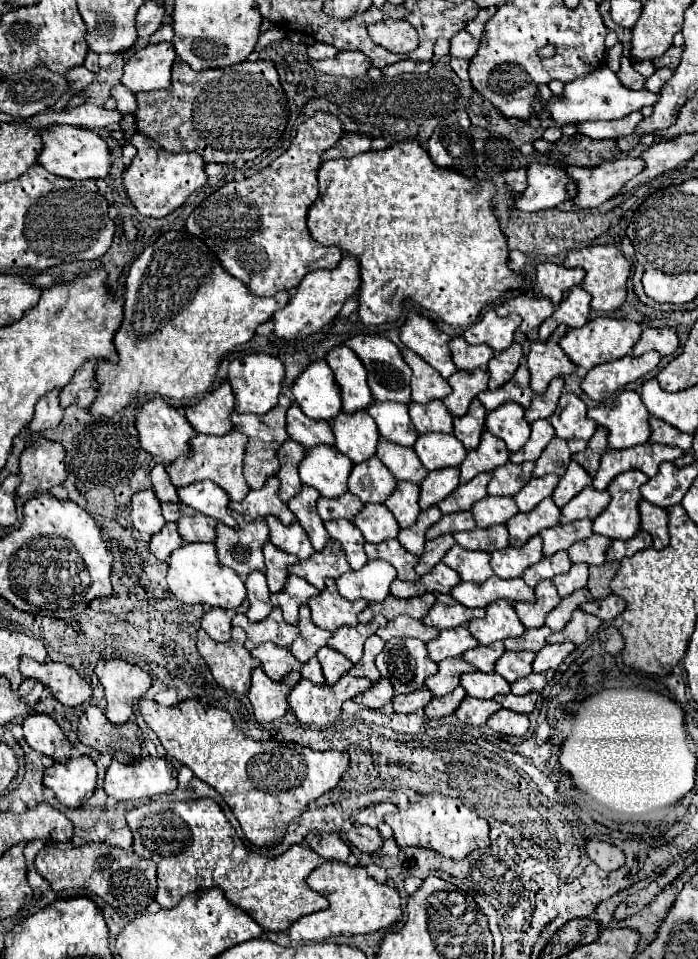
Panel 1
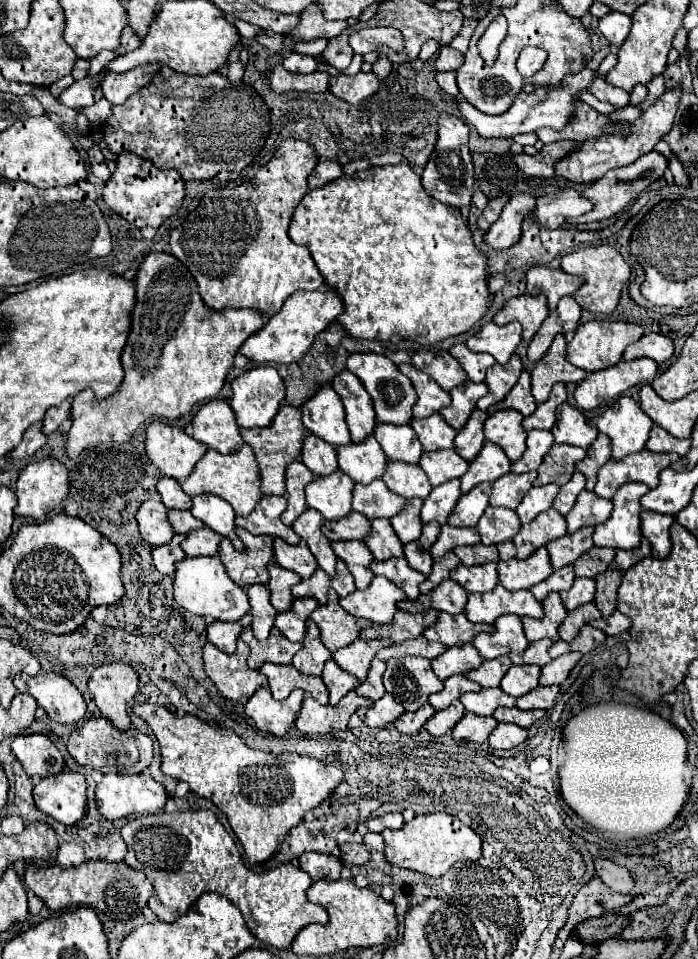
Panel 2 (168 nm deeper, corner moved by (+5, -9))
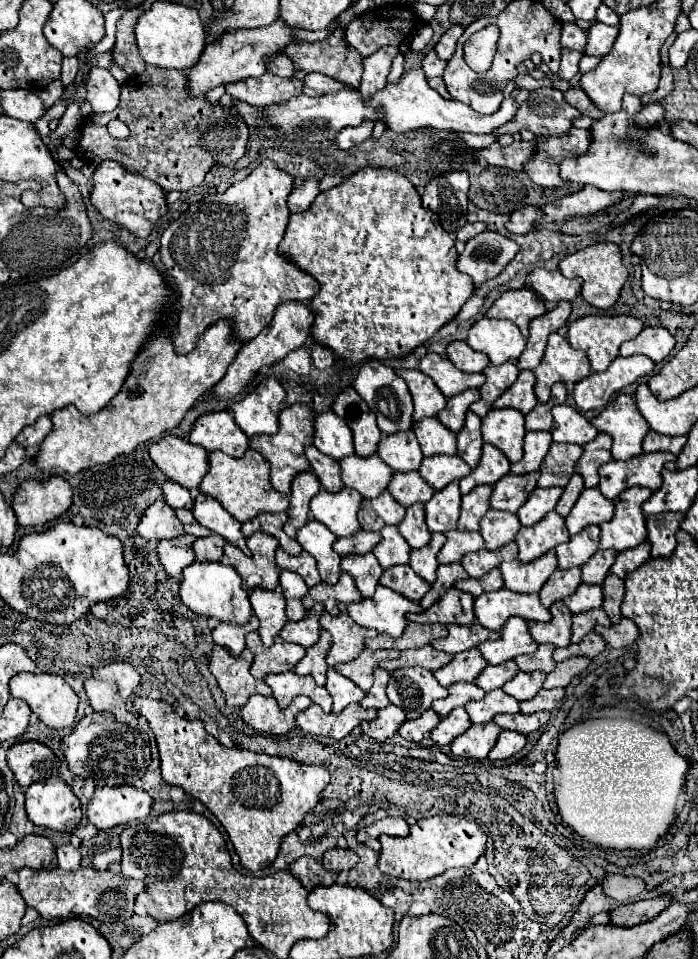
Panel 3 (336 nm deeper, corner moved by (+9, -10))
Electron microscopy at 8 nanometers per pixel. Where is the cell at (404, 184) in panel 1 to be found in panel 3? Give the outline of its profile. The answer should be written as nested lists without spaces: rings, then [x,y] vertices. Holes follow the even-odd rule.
[[[367,166],[367,168],[359,170],[359,172],[355,172],[353,176],[349,176],[339,186],[335,186],[335,188],[331,188],[327,192],[321,192],[315,198],[315,202],[305,212],[293,214],[289,218],[289,226],[287,226],[285,238],[281,240],[281,244],[279,244],[277,250],[279,250],[279,254],[289,256],[289,260],[297,268],[301,268],[303,272],[307,272],[309,276],[313,276],[319,282],[321,290],[319,290],[319,294],[309,304],[309,308],[311,308],[311,312],[315,316],[315,322],[311,326],[311,334],[309,336],[319,346],[327,346],[329,350],[333,350],[333,354],[339,356],[341,360],[347,360],[347,362],[341,362],[343,366],[355,366],[355,364],[363,362],[365,358],[377,358],[377,360],[405,358],[417,346],[421,346],[423,342],[427,342],[441,326],[445,326],[447,322],[451,322],[457,316],[457,312],[461,310],[461,306],[473,294],[473,280],[469,280],[469,276],[465,276],[465,274],[457,272],[457,268],[453,268],[453,264],[457,260],[455,240],[449,234],[445,234],[445,230],[441,230],[441,222],[437,220],[437,216],[433,216],[433,212],[429,212],[429,210],[425,210],[421,206],[421,198],[417,194],[417,190],[413,188],[413,184],[401,172],[387,170],[387,168]]]

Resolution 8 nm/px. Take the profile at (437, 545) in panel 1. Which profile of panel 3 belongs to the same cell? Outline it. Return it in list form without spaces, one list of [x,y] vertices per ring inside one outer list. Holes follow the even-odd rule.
[[[441,564],[437,570],[437,580],[433,582],[431,590],[421,598],[423,610],[427,610],[433,602],[437,602],[445,594],[445,590],[449,590],[457,580],[463,580],[467,576],[469,574],[463,570],[461,564]]]

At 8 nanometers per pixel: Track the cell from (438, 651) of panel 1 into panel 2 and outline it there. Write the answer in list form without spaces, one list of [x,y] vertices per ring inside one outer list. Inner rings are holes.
[[[471,643],[457,645],[457,647],[447,647],[445,653],[435,657],[431,661],[433,673],[443,681],[455,673],[469,673],[471,669],[479,667],[483,659],[479,657],[477,649]]]

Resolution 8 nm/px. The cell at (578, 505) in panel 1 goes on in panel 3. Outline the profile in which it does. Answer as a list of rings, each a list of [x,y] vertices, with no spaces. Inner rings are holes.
[[[585,488],[577,500],[577,504],[573,506],[571,514],[565,518],[569,534],[577,534],[583,528],[591,526],[591,524],[603,524],[609,522],[613,518],[615,506],[611,500],[607,500],[599,488]]]

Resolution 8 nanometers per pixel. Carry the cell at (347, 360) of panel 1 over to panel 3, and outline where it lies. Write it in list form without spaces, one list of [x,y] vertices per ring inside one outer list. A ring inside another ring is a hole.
[[[353,388],[343,390],[333,404],[333,412],[345,420],[345,424],[349,424],[355,442],[355,454],[363,458],[373,456],[381,440],[381,430],[377,428],[375,416],[369,412],[369,406],[361,400],[361,396]]]

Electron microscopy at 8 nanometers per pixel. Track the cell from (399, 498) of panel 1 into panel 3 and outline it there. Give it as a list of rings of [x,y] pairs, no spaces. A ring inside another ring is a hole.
[[[421,502],[407,508],[405,520],[399,524],[399,532],[411,548],[425,548],[425,544],[431,542],[429,528],[425,524],[425,508]]]

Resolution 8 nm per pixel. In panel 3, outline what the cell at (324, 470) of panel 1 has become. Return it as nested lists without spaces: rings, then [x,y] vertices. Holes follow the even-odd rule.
[[[343,488],[337,494],[323,490],[311,500],[311,514],[315,520],[323,522],[335,536],[345,538],[361,530],[361,524],[357,520],[357,510],[361,502],[363,496],[349,488]]]

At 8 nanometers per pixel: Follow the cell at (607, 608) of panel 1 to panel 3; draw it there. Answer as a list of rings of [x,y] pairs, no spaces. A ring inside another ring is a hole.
[[[623,618],[621,624],[611,626],[611,628],[597,628],[597,632],[603,636],[603,640],[611,646],[611,648],[625,648],[629,644],[633,644],[639,638],[639,628],[635,622]]]

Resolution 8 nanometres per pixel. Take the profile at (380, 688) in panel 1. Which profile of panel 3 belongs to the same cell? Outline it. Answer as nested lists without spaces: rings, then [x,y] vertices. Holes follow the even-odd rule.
[[[389,704],[387,708],[379,710],[379,716],[371,722],[361,724],[361,730],[365,736],[377,740],[377,742],[385,742],[387,738],[393,738],[399,730],[399,726],[405,722],[405,712],[393,704]]]

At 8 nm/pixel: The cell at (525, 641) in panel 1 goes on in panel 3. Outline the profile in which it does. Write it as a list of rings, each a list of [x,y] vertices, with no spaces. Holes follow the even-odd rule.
[[[541,644],[535,654],[531,654],[531,656],[517,656],[515,662],[517,662],[521,672],[537,672],[539,670],[539,672],[549,674],[557,666],[555,660],[551,658],[553,650],[555,650],[553,644]]]

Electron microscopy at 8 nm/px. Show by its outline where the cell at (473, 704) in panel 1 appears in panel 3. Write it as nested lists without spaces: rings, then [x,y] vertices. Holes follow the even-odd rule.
[[[495,722],[489,724],[473,724],[465,736],[459,736],[451,744],[451,752],[455,756],[465,756],[465,758],[475,758],[475,760],[485,760],[489,750],[495,746],[499,738],[501,728],[497,728]]]

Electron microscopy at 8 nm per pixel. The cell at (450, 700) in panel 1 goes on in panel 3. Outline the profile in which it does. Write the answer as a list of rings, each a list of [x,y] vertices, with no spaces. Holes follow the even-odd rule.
[[[455,708],[449,716],[441,718],[437,728],[431,732],[431,740],[439,746],[449,746],[457,736],[467,732],[471,728],[471,720],[465,712],[465,708]]]

